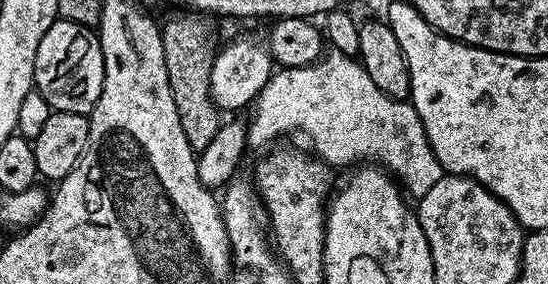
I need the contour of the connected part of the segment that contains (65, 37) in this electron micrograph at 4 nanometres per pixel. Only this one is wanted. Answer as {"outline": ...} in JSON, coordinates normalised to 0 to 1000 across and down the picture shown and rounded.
{"outline":[[[102,67],[82,130],[75,130],[75,158],[68,158],[62,317],[89,356],[95,391],[164,408],[177,342],[184,342],[186,296],[188,190],[179,120],[168,99],[133,74]]]}

